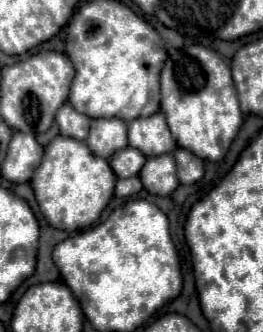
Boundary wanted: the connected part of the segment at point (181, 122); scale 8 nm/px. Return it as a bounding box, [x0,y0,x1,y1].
[162,45,244,161]

